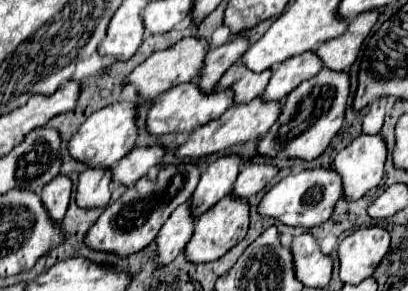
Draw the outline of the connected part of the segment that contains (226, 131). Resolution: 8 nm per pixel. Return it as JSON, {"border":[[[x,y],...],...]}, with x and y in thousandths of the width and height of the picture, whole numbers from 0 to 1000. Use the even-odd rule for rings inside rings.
{"border":[[[627,333],[613,354],[574,354],[564,375],[554,375],[554,388],[539,409],[525,409],[525,416],[495,430],[480,457],[471,457],[471,471],[451,498],[436,505],[431,533],[490,546],[490,540],[505,540],[515,526],[534,526],[554,505],[569,505],[578,491],[627,485],[637,464],[657,457],[657,443],[676,416],[676,402],[686,402],[686,381],[691,381],[686,347],[642,347],[637,333]]]}

